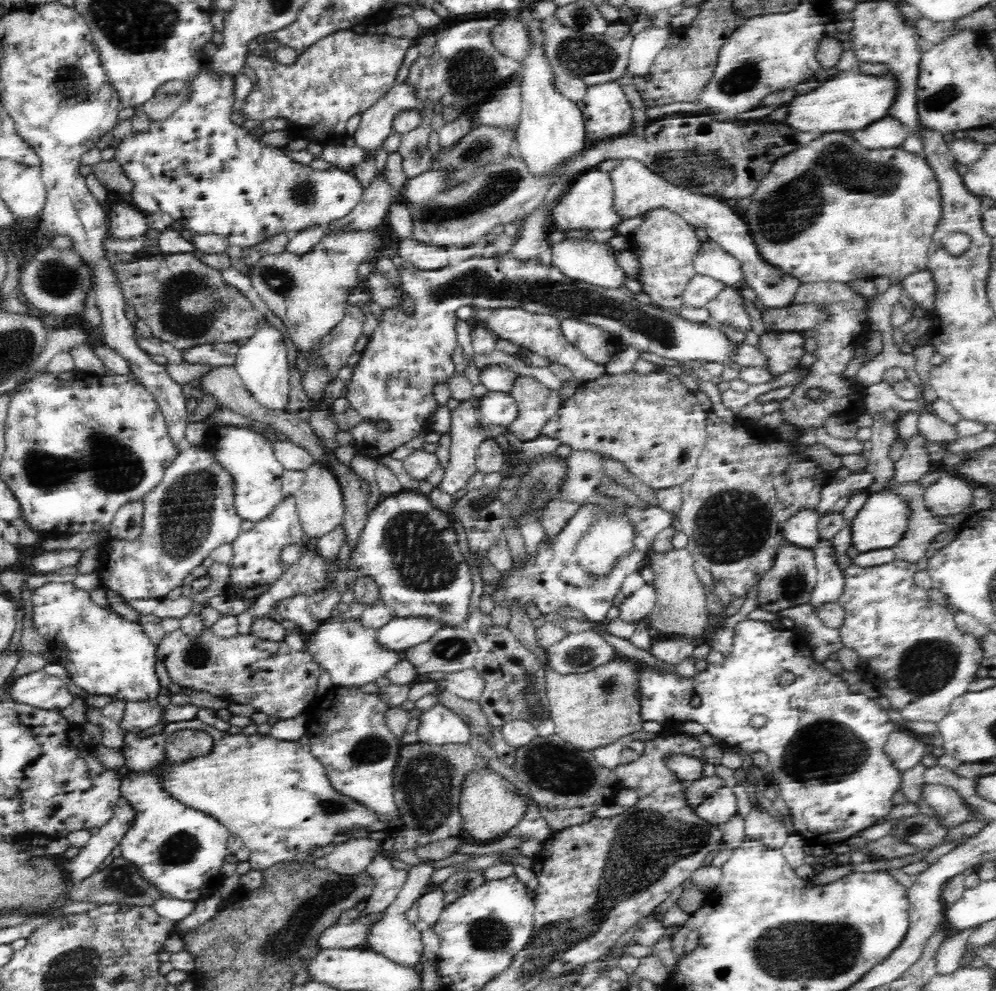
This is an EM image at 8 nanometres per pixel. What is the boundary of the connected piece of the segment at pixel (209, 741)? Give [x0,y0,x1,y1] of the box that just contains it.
[165,730,213,763]

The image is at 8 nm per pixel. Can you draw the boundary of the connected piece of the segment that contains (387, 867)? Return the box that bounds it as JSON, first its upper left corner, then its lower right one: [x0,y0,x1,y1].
[360,850,408,914]

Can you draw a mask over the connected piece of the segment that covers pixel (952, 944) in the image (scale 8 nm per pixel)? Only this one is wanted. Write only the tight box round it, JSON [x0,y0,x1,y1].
[936,926,979,975]

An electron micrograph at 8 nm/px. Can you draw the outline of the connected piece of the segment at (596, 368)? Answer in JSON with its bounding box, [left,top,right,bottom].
[486,307,606,382]

